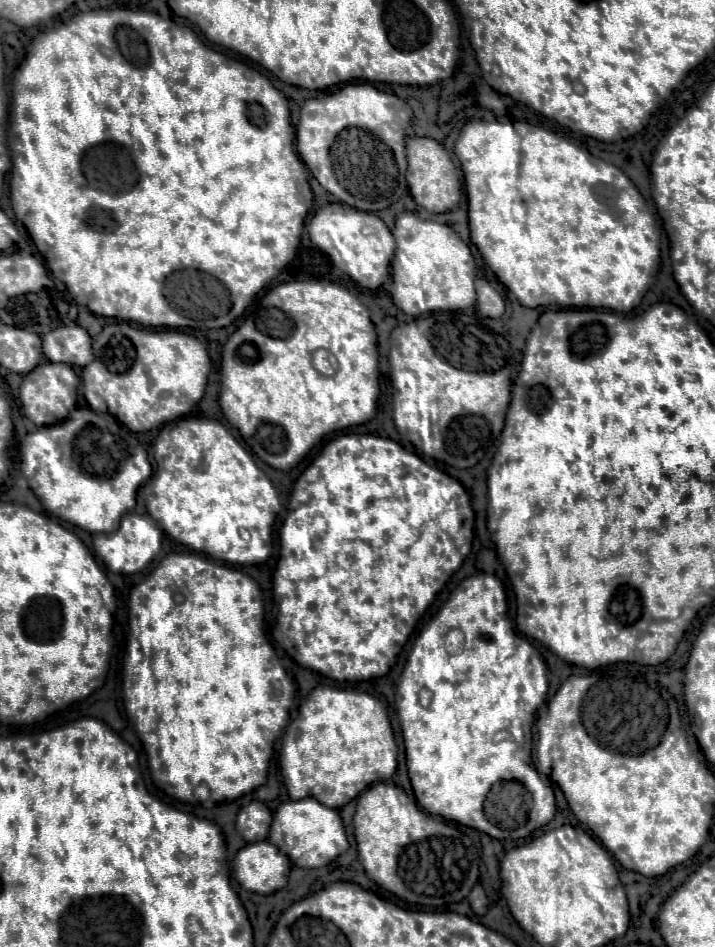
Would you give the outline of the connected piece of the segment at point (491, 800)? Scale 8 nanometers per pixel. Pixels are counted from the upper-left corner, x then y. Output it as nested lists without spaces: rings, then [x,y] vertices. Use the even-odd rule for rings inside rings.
[[[475,574],[465,578],[449,596],[445,606],[439,610],[439,614],[423,628],[419,634],[413,652],[407,658],[407,664],[403,668],[403,674],[396,685],[395,709],[401,726],[403,740],[405,740],[405,754],[407,754],[407,770],[409,780],[413,788],[414,796],[419,806],[432,816],[441,816],[445,820],[453,820],[463,826],[475,828],[479,832],[485,832],[497,840],[519,840],[527,838],[533,830],[545,826],[555,816],[555,796],[550,784],[544,781],[535,770],[531,762],[531,729],[539,706],[543,704],[547,696],[547,667],[539,650],[537,650],[525,637],[515,632],[511,620],[507,618],[507,602],[505,602],[505,590],[503,584],[491,576],[491,574]],[[451,632],[449,638],[445,634]]]

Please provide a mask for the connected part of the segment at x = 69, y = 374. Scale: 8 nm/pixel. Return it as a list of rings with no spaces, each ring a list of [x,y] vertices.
[[[41,362],[33,372],[23,376],[19,398],[23,404],[23,414],[35,424],[35,426],[47,426],[47,424],[59,424],[63,422],[69,412],[75,408],[77,400],[77,384],[79,378],[67,364],[53,364],[53,362]]]

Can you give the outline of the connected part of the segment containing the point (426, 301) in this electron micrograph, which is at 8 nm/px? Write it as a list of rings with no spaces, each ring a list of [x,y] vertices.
[[[403,212],[395,220],[393,236],[397,250],[391,262],[391,296],[397,308],[419,316],[435,310],[465,310],[475,304],[475,260],[469,246],[449,226]]]

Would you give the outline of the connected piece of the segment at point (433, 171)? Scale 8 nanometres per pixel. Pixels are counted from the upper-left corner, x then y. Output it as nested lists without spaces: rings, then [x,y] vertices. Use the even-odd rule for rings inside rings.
[[[409,138],[407,140],[407,184],[417,206],[441,214],[457,208],[461,200],[461,174],[455,168],[449,152],[433,138]]]

